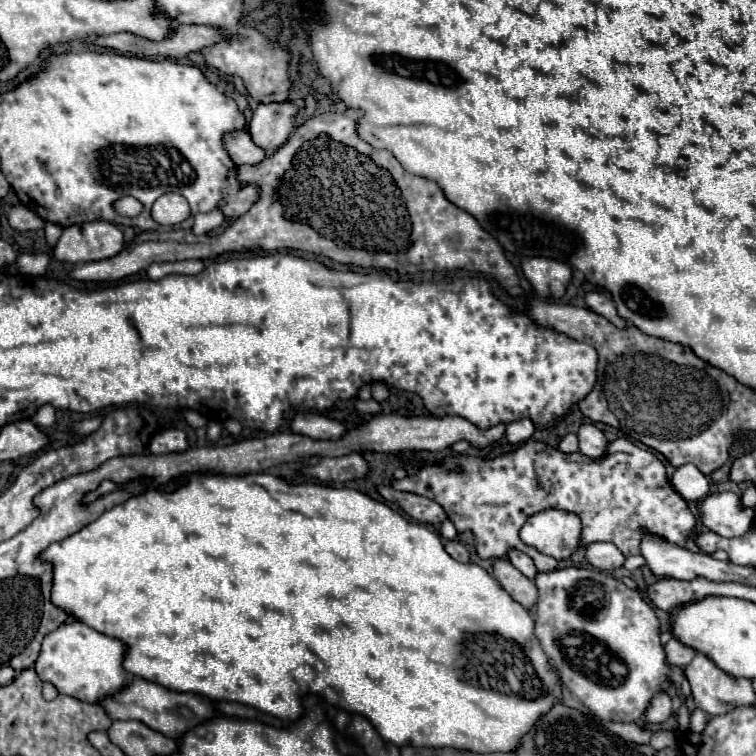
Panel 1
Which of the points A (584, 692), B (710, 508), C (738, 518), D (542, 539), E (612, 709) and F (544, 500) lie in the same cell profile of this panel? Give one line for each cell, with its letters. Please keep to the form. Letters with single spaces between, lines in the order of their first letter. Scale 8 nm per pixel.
A E
B C
D
F

